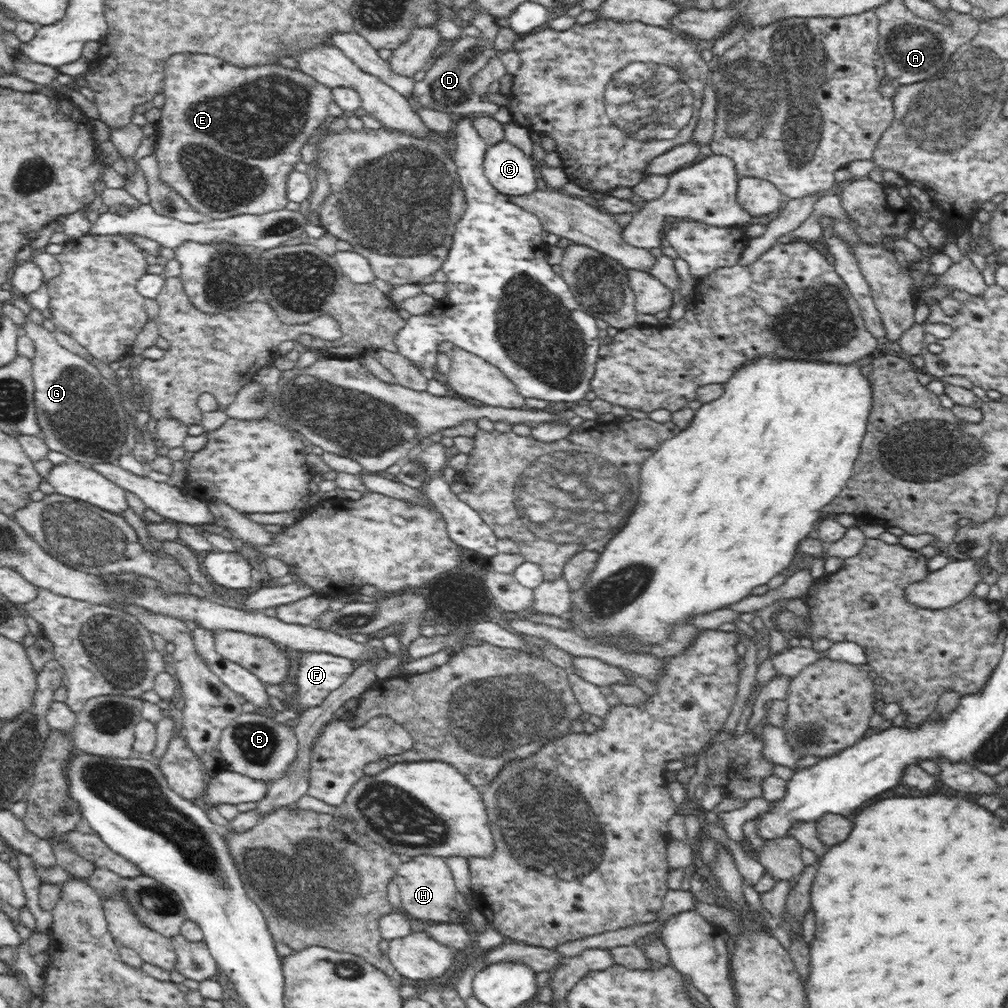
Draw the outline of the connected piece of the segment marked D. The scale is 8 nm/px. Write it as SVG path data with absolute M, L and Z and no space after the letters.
M474 6L474 14L472 20L469 21L478 28L483 37L461 37L459 36L450 52L442 58L438 58L434 66L426 69L426 76L422 82L415 82L413 94L409 98L411 108L414 110L422 108L430 108L438 112L453 113L454 115L488 115L498 112L500 107L490 102L483 102L478 94L472 92L470 87L470 78L478 71L482 70L490 60L499 56L499 52L495 49L494 36L499 30L499 24L496 24L495 16L488 14L483 8Z

